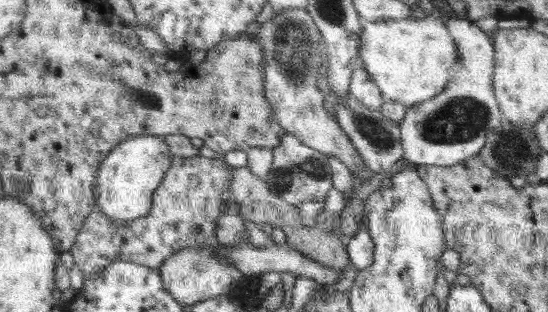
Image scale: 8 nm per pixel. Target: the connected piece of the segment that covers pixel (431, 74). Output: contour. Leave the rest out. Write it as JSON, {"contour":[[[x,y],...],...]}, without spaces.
{"contour":[[[432,16],[422,18],[367,21],[359,34],[362,69],[382,92],[384,101],[392,100],[407,108],[428,101],[444,91],[454,76],[455,43],[446,24]]]}

